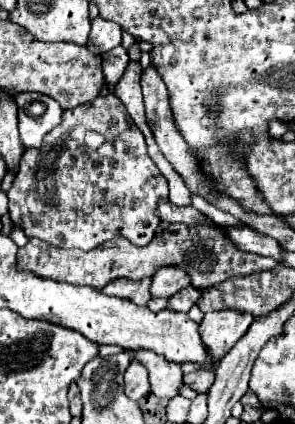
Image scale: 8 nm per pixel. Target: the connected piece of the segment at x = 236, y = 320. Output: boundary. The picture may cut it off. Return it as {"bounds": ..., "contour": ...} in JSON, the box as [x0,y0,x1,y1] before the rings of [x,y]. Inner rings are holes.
{"bounds":[200,310,254,358],"contour":[[[238,310],[208,312],[200,324],[200,336],[214,358],[222,358],[250,328],[254,316],[238,314]],[[206,318],[210,318],[210,330],[206,328]]]}

